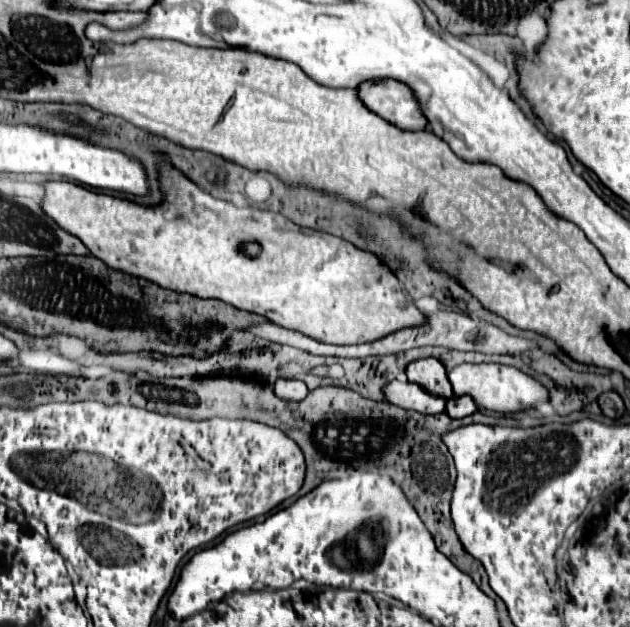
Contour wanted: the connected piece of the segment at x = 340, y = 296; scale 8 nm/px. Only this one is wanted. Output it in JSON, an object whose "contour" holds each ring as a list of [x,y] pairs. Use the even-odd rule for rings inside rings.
{"contour":[[[165,156],[159,160],[159,188],[165,196],[163,202],[159,206],[141,206],[131,200],[93,192],[73,182],[43,182],[45,196],[41,206],[49,218],[53,218],[65,232],[77,236],[95,258],[103,260],[113,270],[145,278],[161,288],[199,298],[223,300],[239,310],[261,314],[277,326],[303,332],[325,344],[373,342],[397,330],[425,324],[425,314],[415,304],[405,304],[407,296],[403,294],[401,282],[373,252],[359,250],[331,234],[327,234],[325,242],[323,232],[301,228],[275,212],[263,214],[259,210],[259,220],[253,220],[251,208],[237,208],[231,202],[217,200],[203,192],[195,182],[173,168]],[[249,242],[261,246],[261,252],[255,258],[243,250]]]}

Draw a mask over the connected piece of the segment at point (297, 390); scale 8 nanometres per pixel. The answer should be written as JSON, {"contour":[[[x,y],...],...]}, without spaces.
{"contour":[[[277,380],[275,384],[273,384],[273,392],[275,392],[275,396],[277,398],[281,398],[281,400],[289,400],[289,402],[301,402],[307,394],[309,394],[309,390],[307,390],[307,386],[303,384],[303,382],[297,382],[297,380]]]}

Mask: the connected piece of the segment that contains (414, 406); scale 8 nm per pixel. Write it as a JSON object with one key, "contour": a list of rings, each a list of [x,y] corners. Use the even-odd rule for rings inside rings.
{"contour":[[[391,380],[383,386],[383,396],[389,404],[399,406],[403,410],[415,410],[421,414],[441,414],[445,410],[445,400],[439,396],[429,396],[429,392],[421,392],[417,384]]]}

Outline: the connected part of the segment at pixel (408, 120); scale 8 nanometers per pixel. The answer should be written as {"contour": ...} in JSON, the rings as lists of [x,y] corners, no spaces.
{"contour":[[[365,80],[357,86],[357,96],[371,112],[403,130],[427,126],[411,88],[399,80]]]}

